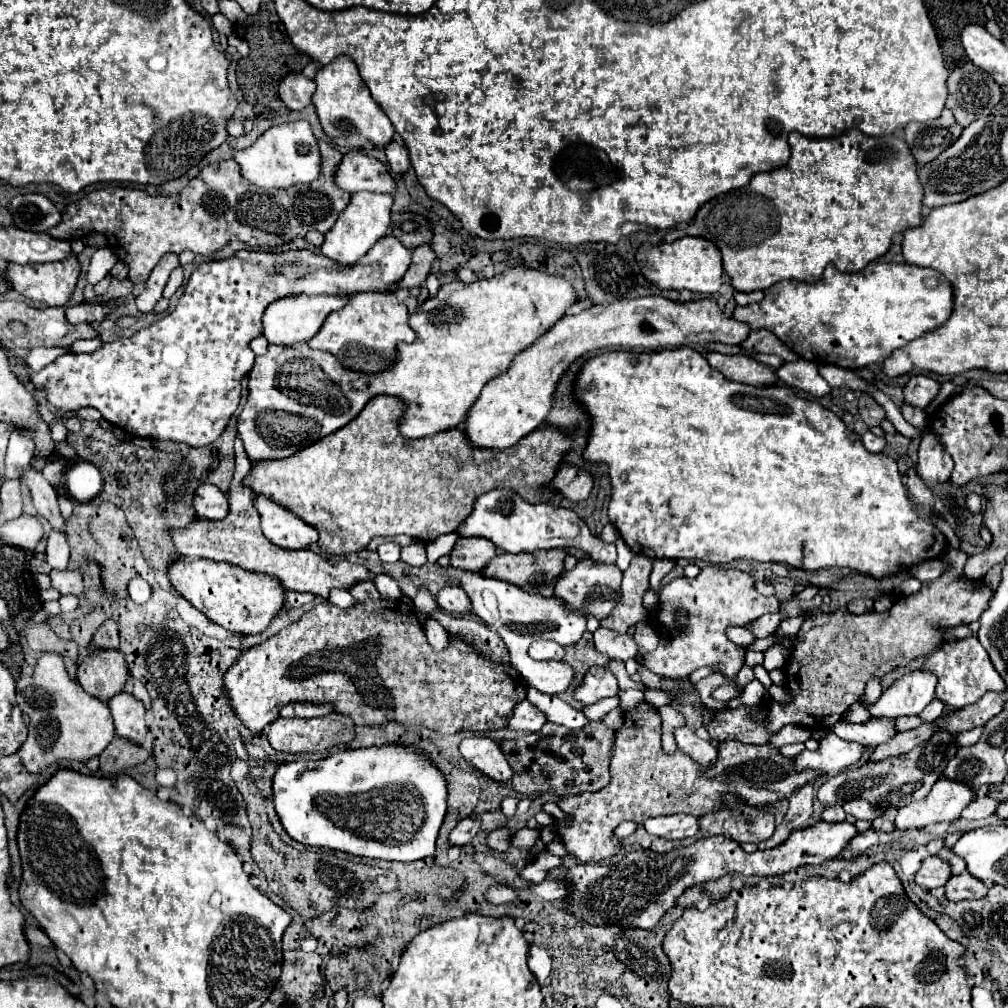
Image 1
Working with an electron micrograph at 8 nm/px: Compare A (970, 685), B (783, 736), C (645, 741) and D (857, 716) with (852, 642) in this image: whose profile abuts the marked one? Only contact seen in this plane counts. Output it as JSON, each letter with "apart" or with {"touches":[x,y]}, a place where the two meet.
{"A":{"touches":[935,649]},"B":{"touches":[787,724]},"C":{"touches":[744,742]},"D":{"touches":[847,709]}}

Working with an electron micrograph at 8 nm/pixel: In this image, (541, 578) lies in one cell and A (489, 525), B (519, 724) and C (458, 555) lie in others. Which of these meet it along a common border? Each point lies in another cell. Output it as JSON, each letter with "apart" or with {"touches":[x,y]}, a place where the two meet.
{"A":{"touches":[531,553]},"B":"apart","C":{"touches":[488,562]}}

